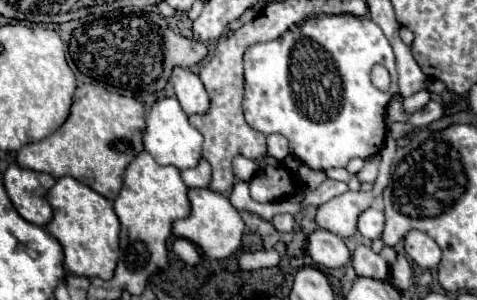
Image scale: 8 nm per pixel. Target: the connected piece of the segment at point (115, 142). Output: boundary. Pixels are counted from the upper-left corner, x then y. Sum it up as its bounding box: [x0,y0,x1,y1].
[16,84,144,200]

